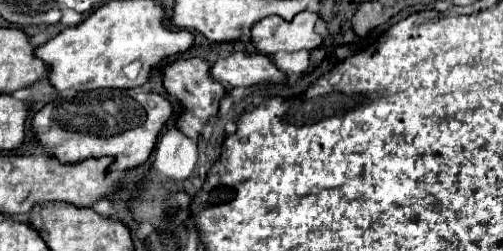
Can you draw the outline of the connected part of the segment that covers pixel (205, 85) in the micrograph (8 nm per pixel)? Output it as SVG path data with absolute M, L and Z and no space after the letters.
M189 57L189 59L177 59L173 63L167 63L165 67L161 67L161 81L165 85L165 91L173 97L179 99L181 103L181 115L175 121L175 127L185 133L187 137L193 137L197 141L201 127L205 125L205 121L209 117L217 115L219 109L219 101L221 97L227 93L227 89L217 83L211 75L209 75L209 67L211 63L203 61L201 57Z

